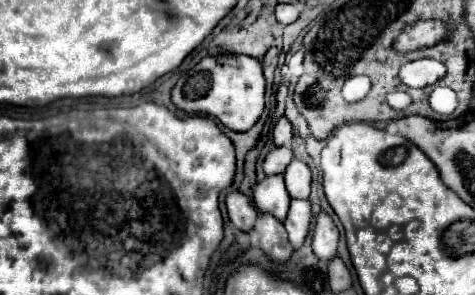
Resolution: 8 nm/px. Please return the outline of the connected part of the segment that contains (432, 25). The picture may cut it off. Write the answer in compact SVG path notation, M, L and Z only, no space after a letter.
M423 20L417 24L409 24L401 36L395 42L397 50L411 50L411 48L423 48L423 46L433 46L441 42L447 36L445 24L437 20Z

